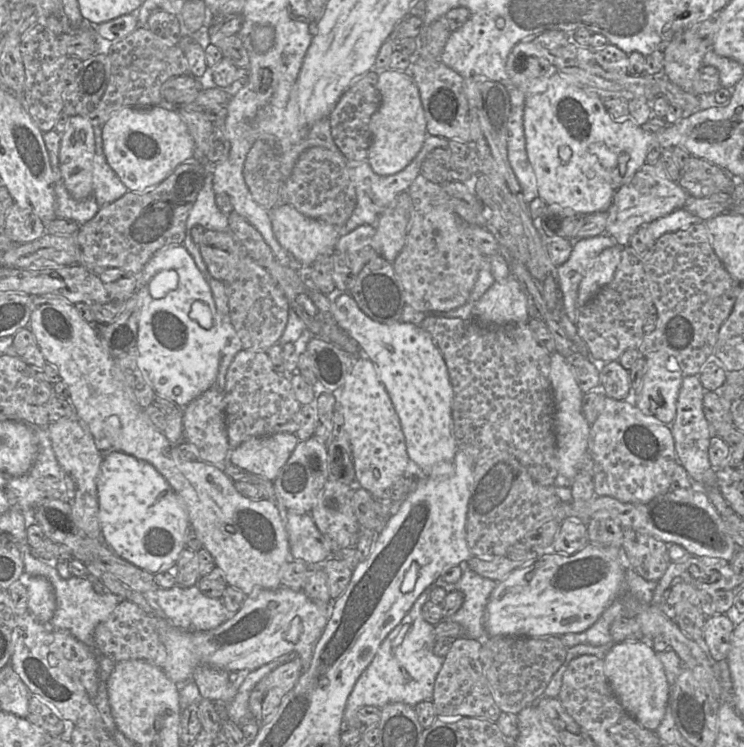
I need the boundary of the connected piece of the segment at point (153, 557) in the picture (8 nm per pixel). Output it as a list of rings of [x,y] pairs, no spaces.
[[[115,450],[103,453],[97,478],[101,539],[115,554],[155,573],[177,563],[190,526],[184,504],[150,463]]]

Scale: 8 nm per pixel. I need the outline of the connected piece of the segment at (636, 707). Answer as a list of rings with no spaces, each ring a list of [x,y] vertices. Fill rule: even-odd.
[[[649,641],[613,644],[604,658],[604,673],[624,710],[643,728],[656,731],[669,704],[669,685],[663,666]]]

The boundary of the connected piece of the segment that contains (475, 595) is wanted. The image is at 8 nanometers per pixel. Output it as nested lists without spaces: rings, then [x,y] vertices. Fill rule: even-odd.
[[[465,565],[458,582],[447,583],[439,577],[432,585],[443,588],[447,593],[453,591],[463,593],[464,601],[461,608],[448,619],[463,628],[464,636],[483,641],[488,636],[486,607],[497,583],[478,575]]]

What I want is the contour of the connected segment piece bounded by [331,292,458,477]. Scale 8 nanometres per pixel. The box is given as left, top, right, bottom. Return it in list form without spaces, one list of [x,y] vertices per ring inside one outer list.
[[[336,292],[331,297],[331,316],[335,323],[359,344],[363,355],[373,363],[399,418],[408,457],[420,468],[421,475],[427,477],[432,467],[439,462],[452,462],[458,450],[453,433],[453,389],[447,366],[432,336],[413,323],[384,324],[373,320],[359,308],[348,292]]]

